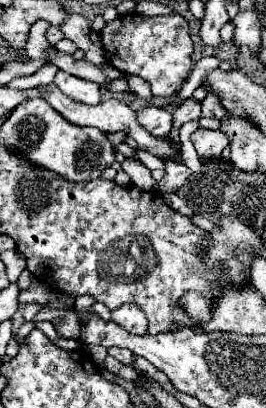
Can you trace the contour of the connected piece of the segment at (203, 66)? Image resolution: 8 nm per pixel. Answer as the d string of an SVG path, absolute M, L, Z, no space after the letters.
M214 56L201 58L191 71L190 77L187 78L185 84L181 87L177 98L185 100L191 97L193 92L200 86L205 75L215 70L219 66L219 62L220 59Z

